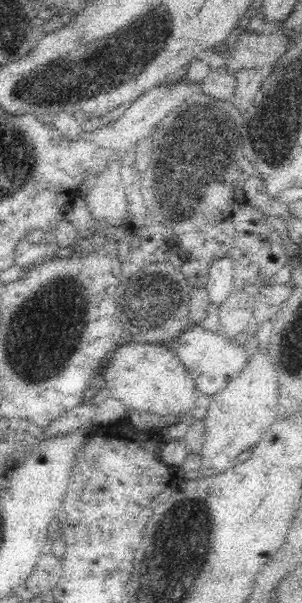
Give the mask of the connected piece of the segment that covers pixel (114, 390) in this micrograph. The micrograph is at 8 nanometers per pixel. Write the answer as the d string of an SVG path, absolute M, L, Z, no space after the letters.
M121 344L106 359L103 370L105 375L98 378L99 385L109 392L109 396L119 399L127 409L175 416L189 414L201 400L195 390L193 377L164 344Z

